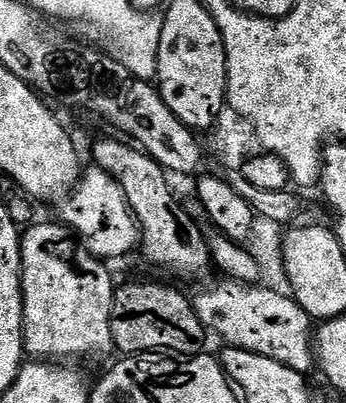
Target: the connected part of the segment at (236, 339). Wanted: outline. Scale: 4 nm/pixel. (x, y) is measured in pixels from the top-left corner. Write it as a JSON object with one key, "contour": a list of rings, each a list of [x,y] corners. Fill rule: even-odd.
{"contour":[[[224,281],[225,283],[217,283],[214,287],[209,287],[206,291],[201,291],[196,296],[192,296],[191,302],[197,311],[199,321],[205,327],[206,332],[218,335],[221,339],[226,339],[224,342],[230,347],[238,347],[239,349],[247,349],[251,353],[259,353],[263,357],[271,357],[271,361],[279,361],[279,365],[287,365],[287,369],[295,369],[303,376],[310,374],[309,370],[314,370],[315,367],[315,323],[314,320],[309,318],[309,314],[293,300],[292,294],[284,293],[280,295],[277,291],[272,291],[271,288],[265,287],[266,285],[250,285],[247,283],[238,283],[236,281]]]}

